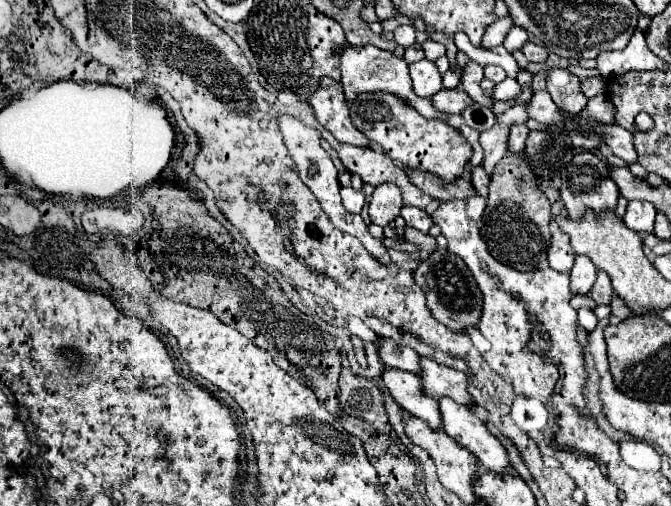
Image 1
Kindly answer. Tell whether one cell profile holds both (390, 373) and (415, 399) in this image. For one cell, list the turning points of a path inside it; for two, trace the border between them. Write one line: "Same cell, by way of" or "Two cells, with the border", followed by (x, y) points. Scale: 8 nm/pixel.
Same cell, by way of (414, 400)

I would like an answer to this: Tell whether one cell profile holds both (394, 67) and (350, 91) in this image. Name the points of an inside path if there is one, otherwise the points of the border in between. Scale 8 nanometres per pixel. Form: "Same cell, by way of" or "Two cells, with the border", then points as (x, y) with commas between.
Same cell, by way of (357, 74)

